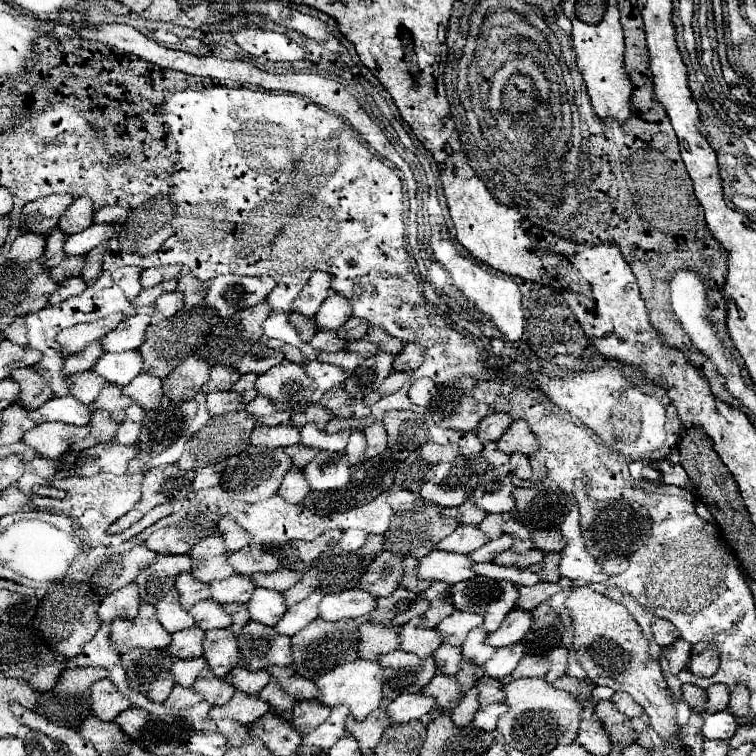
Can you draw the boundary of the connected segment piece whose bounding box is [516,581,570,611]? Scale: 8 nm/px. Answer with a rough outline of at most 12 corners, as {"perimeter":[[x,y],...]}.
{"perimeter":[[570,581],[520,587],[516,607],[532,611]]}

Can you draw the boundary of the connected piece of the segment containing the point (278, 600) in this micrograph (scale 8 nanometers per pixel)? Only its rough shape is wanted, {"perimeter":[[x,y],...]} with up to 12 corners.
{"perimeter":[[256,587],[252,621],[274,627],[288,607],[280,591]]}

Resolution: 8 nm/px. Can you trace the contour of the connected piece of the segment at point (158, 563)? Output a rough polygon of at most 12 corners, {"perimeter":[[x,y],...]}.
{"perimeter":[[160,555],[136,577],[144,603],[158,603],[190,555]]}

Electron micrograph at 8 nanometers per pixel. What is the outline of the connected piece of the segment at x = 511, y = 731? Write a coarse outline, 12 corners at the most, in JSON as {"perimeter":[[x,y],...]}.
{"perimeter":[[544,677],[510,681],[498,731],[548,755],[576,739],[582,705]]}

